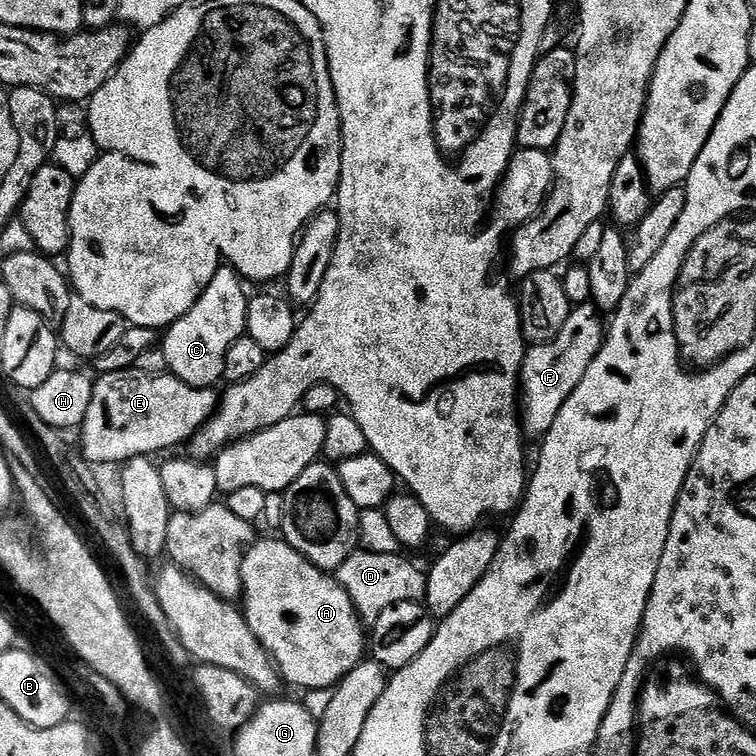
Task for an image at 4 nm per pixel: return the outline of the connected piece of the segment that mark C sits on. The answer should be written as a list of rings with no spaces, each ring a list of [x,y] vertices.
[[[222,266],[198,302],[194,302],[194,306],[163,333],[162,351],[166,354],[171,375],[195,388],[212,388],[223,381],[226,350],[230,350],[230,346],[246,332],[250,296],[244,293],[244,287],[245,281],[235,268]]]

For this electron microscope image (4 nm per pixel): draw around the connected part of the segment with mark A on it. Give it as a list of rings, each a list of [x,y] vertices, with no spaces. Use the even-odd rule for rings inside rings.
[[[282,538],[276,540],[260,540],[257,539],[244,553],[244,561],[242,562],[242,582],[244,587],[242,589],[242,611],[245,620],[248,621],[250,630],[258,638],[260,645],[267,650],[269,656],[272,657],[272,663],[276,665],[279,675],[285,681],[288,680],[296,688],[325,688],[331,690],[340,683],[346,674],[350,674],[350,670],[354,670],[354,666],[358,666],[360,661],[366,656],[366,628],[361,623],[360,616],[356,612],[356,608],[351,602],[350,594],[339,584],[335,575],[327,572],[321,572],[320,569],[307,560],[302,554],[298,554],[298,550],[294,550]]]

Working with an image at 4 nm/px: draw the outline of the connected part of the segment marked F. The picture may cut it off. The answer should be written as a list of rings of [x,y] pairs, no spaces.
[[[595,304],[575,305],[558,338],[545,344],[531,345],[525,351],[524,365],[520,371],[520,392],[522,428],[529,437],[542,438],[547,434],[550,426],[554,426],[554,418],[558,418],[558,410],[562,410],[566,398],[574,394],[578,382],[582,382],[586,370],[590,370],[590,362],[594,362],[606,339],[606,324],[600,319],[602,313]]]

